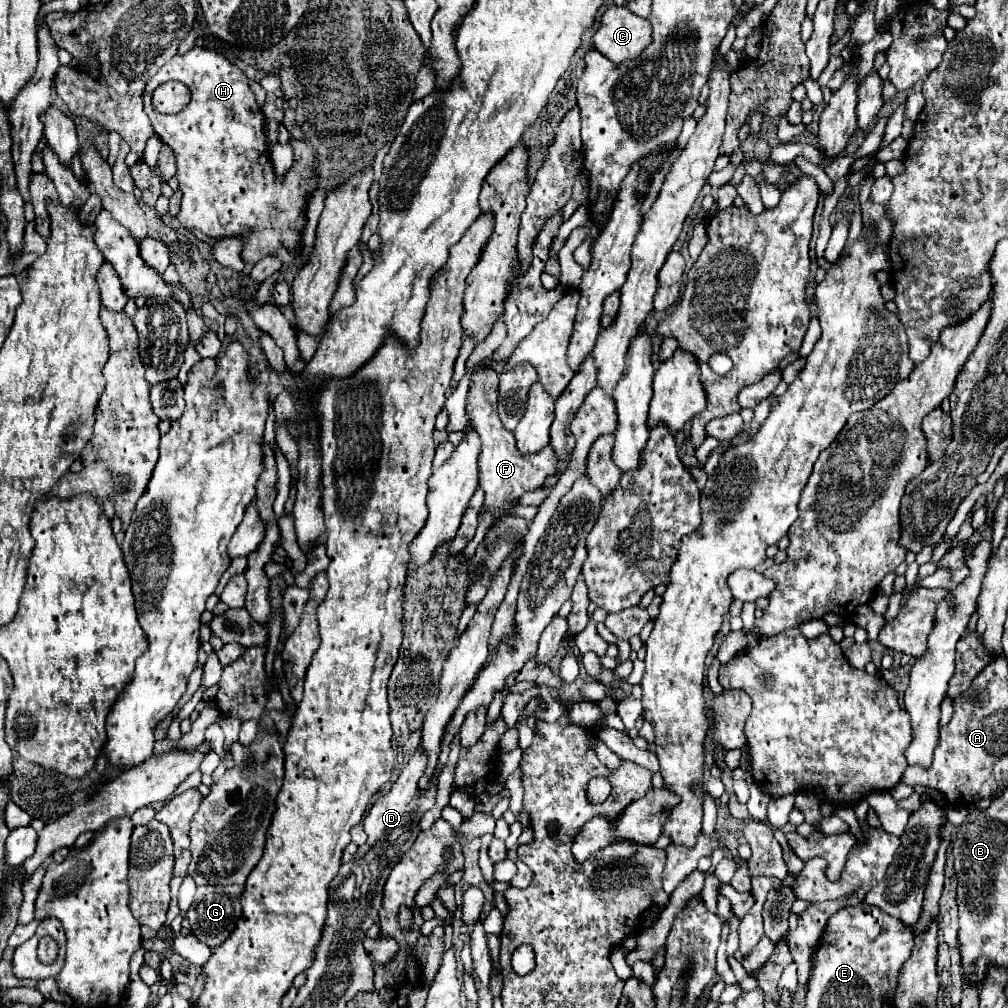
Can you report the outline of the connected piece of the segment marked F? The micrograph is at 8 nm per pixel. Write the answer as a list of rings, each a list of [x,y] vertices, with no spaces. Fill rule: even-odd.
[[[476,364],[472,368],[472,382],[470,382],[468,400],[466,400],[466,416],[468,416],[468,426],[472,426],[472,430],[476,430],[482,440],[480,488],[484,488],[484,492],[486,492],[486,504],[484,504],[482,512],[494,510],[494,508],[510,508],[516,498],[542,486],[546,476],[550,476],[550,474],[560,476],[570,462],[570,460],[564,460],[564,462],[558,460],[556,454],[552,454],[550,446],[546,446],[544,450],[538,450],[536,454],[520,454],[516,450],[514,434],[508,432],[498,418],[496,402],[498,402],[496,370],[486,364]]]

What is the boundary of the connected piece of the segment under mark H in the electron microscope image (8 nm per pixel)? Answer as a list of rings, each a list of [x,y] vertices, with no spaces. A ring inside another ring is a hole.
[[[194,48],[182,56],[176,54],[152,82],[146,84],[144,110],[150,116],[156,134],[176,154],[176,176],[184,194],[178,214],[180,224],[198,228],[208,238],[242,238],[244,262],[256,264],[264,256],[276,256],[284,266],[294,264],[302,252],[306,200],[318,186],[318,158],[312,146],[306,142],[302,146],[300,140],[292,138],[292,170],[286,176],[274,172],[264,138],[264,112],[260,110],[244,72],[210,48]],[[168,80],[184,82],[192,92],[190,104],[172,116],[160,114],[154,106],[148,106],[152,90]]]

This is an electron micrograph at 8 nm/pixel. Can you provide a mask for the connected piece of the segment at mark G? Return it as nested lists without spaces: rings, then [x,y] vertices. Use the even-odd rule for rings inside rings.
[[[202,886],[188,910],[192,932],[210,948],[220,946],[242,914],[242,886]]]

